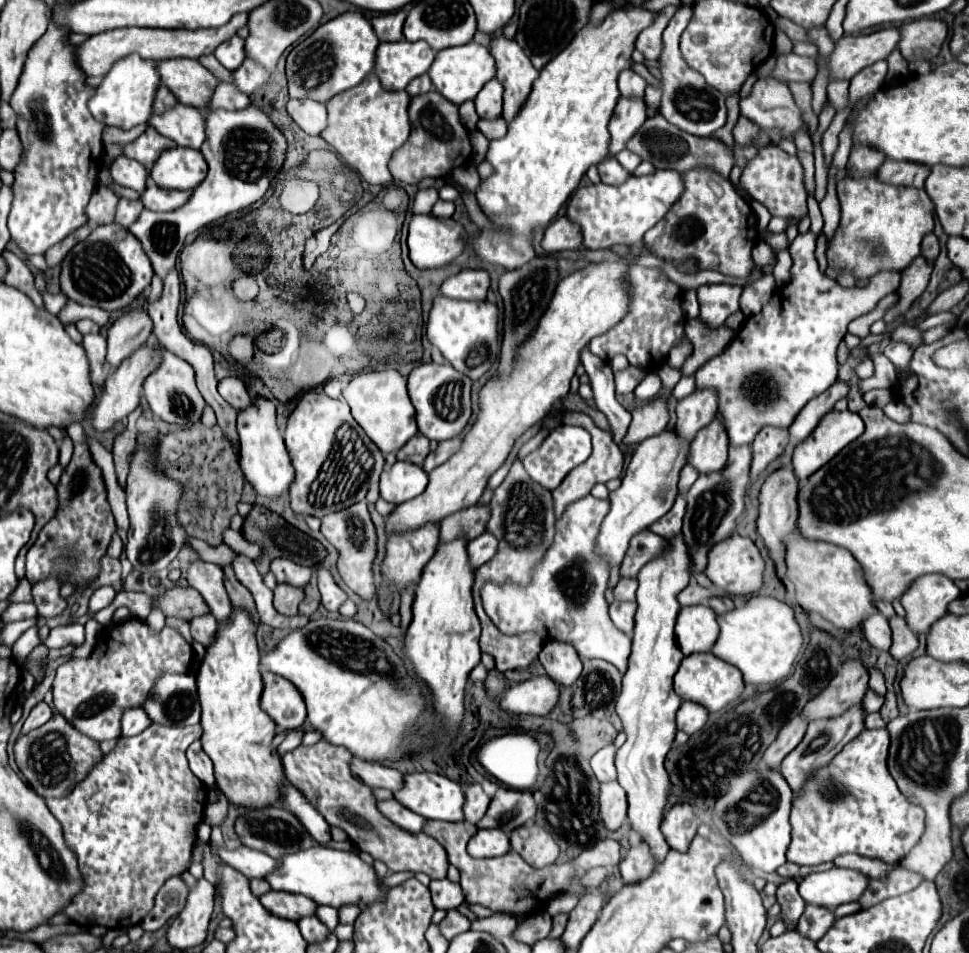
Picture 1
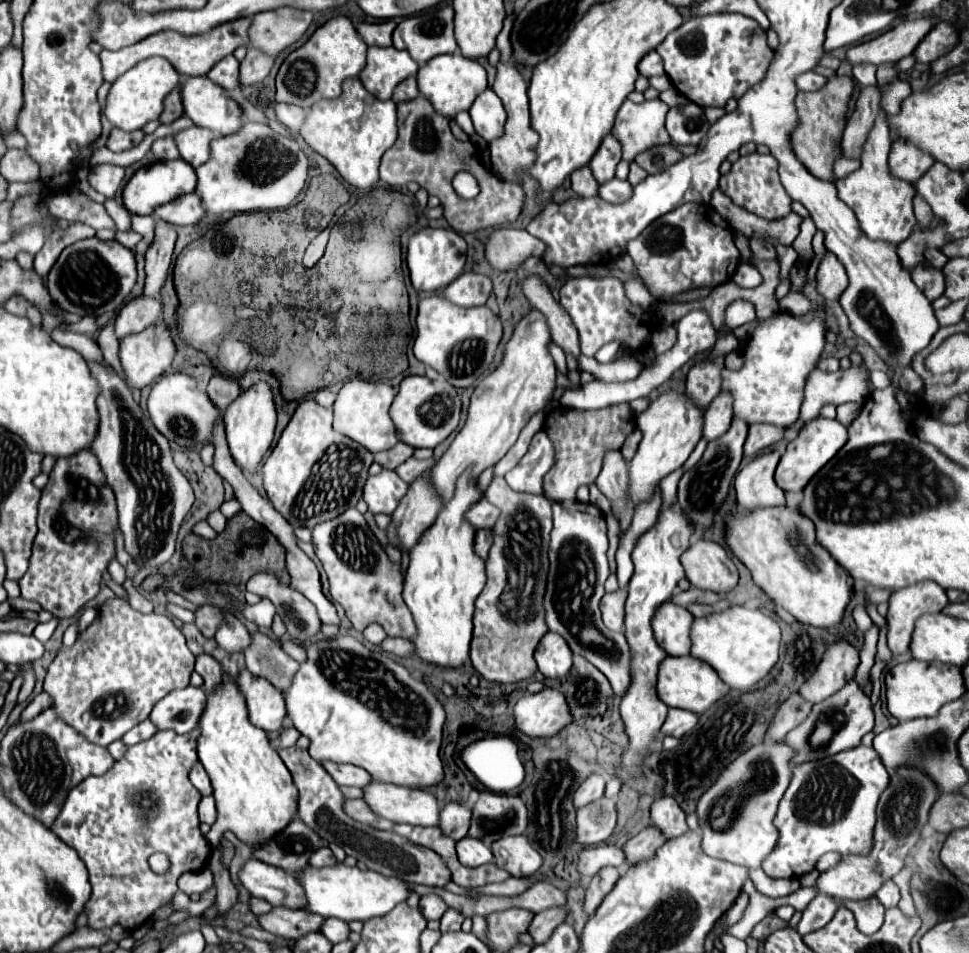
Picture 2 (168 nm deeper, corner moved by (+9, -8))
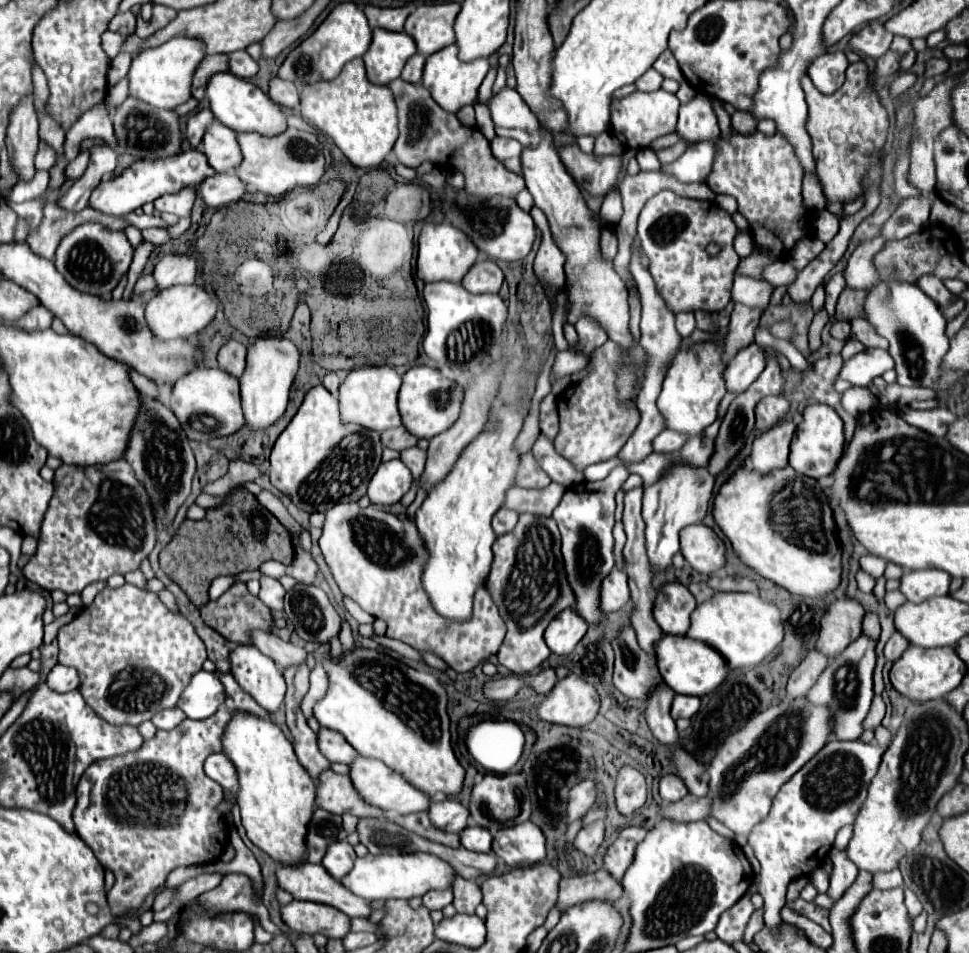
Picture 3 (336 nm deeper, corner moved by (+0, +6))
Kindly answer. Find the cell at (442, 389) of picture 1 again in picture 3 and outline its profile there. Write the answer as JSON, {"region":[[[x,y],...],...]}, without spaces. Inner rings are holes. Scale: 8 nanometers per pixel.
{"region":[[[416,365],[408,369],[402,377],[402,387],[398,393],[398,407],[402,415],[402,425],[418,439],[432,439],[438,433],[446,431],[460,415],[464,399],[464,389],[456,381],[446,379],[438,369]]]}

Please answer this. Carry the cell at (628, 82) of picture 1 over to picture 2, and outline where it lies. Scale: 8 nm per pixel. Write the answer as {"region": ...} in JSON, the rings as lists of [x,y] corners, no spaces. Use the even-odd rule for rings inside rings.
{"region":[[[627,99],[621,105],[611,133],[621,143],[621,157],[625,161],[631,163],[641,151],[647,151],[659,143],[671,143],[665,129],[667,111],[669,106],[661,99],[645,101],[641,105]]]}

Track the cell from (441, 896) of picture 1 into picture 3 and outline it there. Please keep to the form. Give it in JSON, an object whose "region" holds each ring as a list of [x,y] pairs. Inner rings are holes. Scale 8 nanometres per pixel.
{"region":[[[442,889],[442,891],[428,891],[424,897],[424,907],[428,907],[430,911],[432,909],[444,909],[446,905],[452,903],[452,889]]]}

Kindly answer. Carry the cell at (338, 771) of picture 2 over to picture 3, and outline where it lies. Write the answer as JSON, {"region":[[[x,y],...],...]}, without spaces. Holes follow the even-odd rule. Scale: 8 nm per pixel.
{"region":[[[322,729],[322,731],[318,733],[318,745],[320,745],[322,753],[324,753],[332,763],[350,765],[350,763],[358,757],[358,751],[354,751],[340,733],[334,733],[334,731],[330,731],[330,729]]]}

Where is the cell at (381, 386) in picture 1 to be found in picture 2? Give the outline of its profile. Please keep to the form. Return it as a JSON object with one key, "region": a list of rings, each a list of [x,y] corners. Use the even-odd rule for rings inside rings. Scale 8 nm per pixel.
{"region":[[[363,379],[347,381],[337,393],[333,405],[335,411],[333,429],[345,437],[351,437],[359,445],[367,447],[371,453],[379,453],[393,447],[397,443],[395,425],[389,417],[389,407],[393,403],[393,397],[395,397],[395,389],[385,381],[363,381]]]}

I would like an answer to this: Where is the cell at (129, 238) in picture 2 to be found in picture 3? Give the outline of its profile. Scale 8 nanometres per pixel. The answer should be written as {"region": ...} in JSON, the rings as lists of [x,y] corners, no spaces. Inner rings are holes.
{"region":[[[154,227],[154,229],[144,229],[144,231],[142,231],[142,237],[144,237],[146,241],[152,241],[154,245],[162,245],[162,243],[168,241],[168,233],[166,233],[164,229],[158,229],[158,227]]]}

